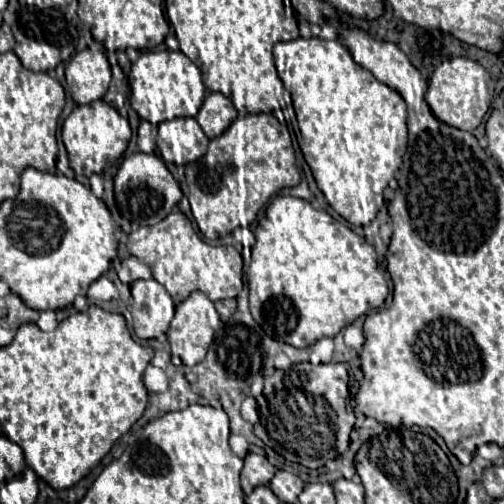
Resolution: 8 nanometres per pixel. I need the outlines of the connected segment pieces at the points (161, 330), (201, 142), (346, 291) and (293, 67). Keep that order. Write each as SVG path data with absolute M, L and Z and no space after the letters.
M154 279L134 281L130 289L134 299L130 307L134 333L140 339L152 339L152 337L164 335L175 314L176 305L172 297Z
M178 117L158 125L158 151L166 163L186 165L198 161L208 147L208 137L194 117Z
M290 195L273 198L256 227L256 245L252 247L252 261L248 267L248 287L254 321L268 337L298 349L306 349L322 337L336 337L360 315L382 307L388 297L384 267L378 263L374 247L326 211L314 209L308 201Z
M320 37L274 45L274 63L292 95L304 143L300 144L318 189L330 207L348 223L370 225L380 207L382 191L394 177L406 151L406 103L398 91L380 83L368 69L354 63L340 41Z

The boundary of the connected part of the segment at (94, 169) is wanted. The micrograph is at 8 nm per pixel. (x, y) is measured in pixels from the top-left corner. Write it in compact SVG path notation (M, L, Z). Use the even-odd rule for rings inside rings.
M94 101L90 105L76 107L62 123L62 141L68 151L70 167L74 169L74 173L86 177L90 177L92 173L102 173L106 163L118 161L128 147L130 135L132 133L128 119L120 117L120 113L104 101Z

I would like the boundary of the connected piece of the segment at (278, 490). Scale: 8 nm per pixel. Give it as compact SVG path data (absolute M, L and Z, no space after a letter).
M276 471L274 481L270 481L270 489L282 503L298 503L302 487L304 487L302 479L288 471Z

